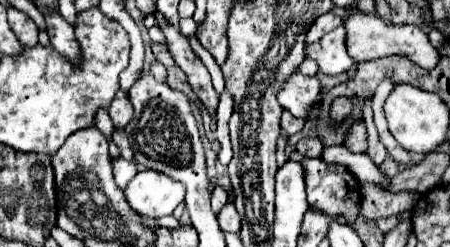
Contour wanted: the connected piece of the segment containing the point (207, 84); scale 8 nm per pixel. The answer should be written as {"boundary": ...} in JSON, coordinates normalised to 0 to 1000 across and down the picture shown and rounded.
{"boundary":[[[360,105],[360,130],[369,146],[373,170],[373,202],[387,235],[387,251],[409,283],[409,300],[418,308],[418,332],[427,348],[427,364],[436,372],[436,389],[449,405],[449,421],[458,429],[458,445],[467,453],[467,470],[480,462],[484,437],[484,381],[471,348],[467,300],[458,283],[458,267],[449,259],[449,243],[427,211],[418,154],[409,138],[400,138],[387,105]]]}

